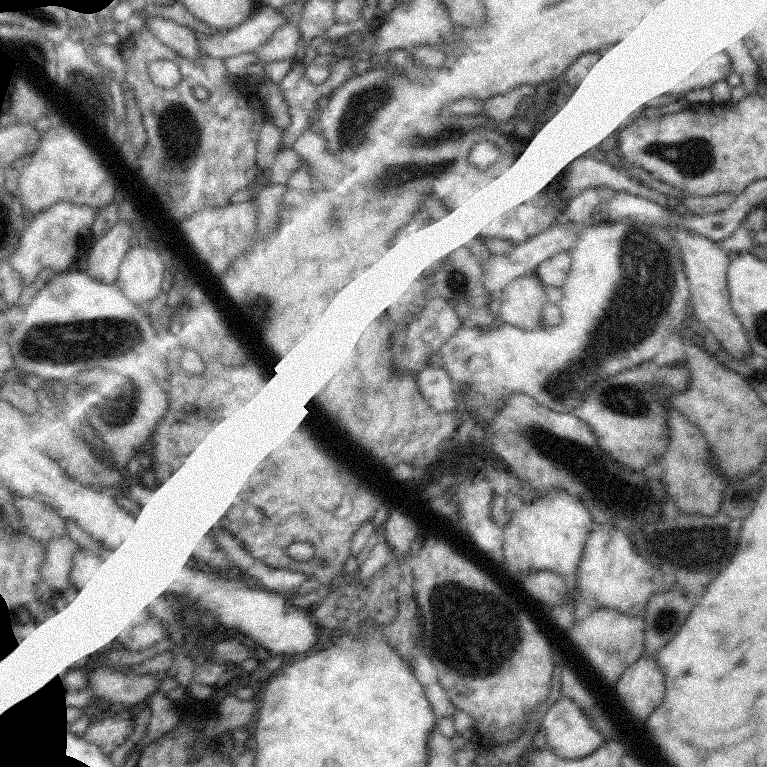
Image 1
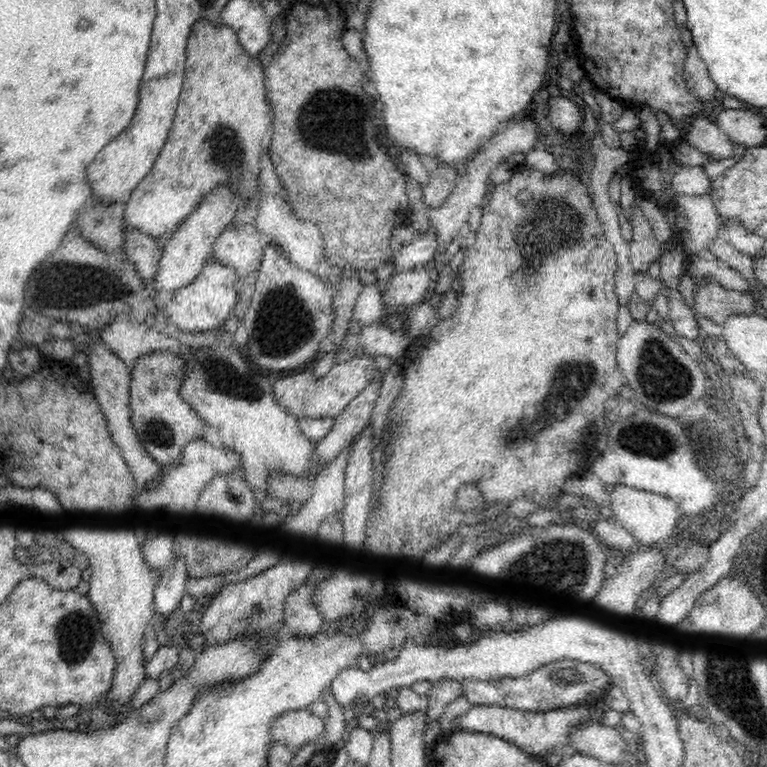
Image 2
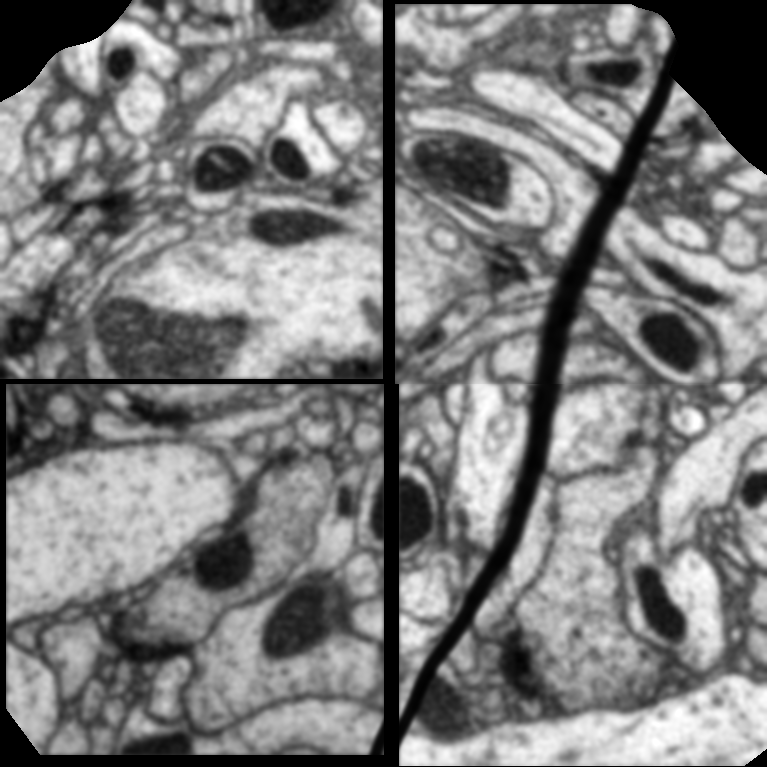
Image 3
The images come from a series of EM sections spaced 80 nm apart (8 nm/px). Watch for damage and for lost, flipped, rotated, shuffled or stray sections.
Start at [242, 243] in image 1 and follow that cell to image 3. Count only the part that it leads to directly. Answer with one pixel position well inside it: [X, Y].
[503, 187]

